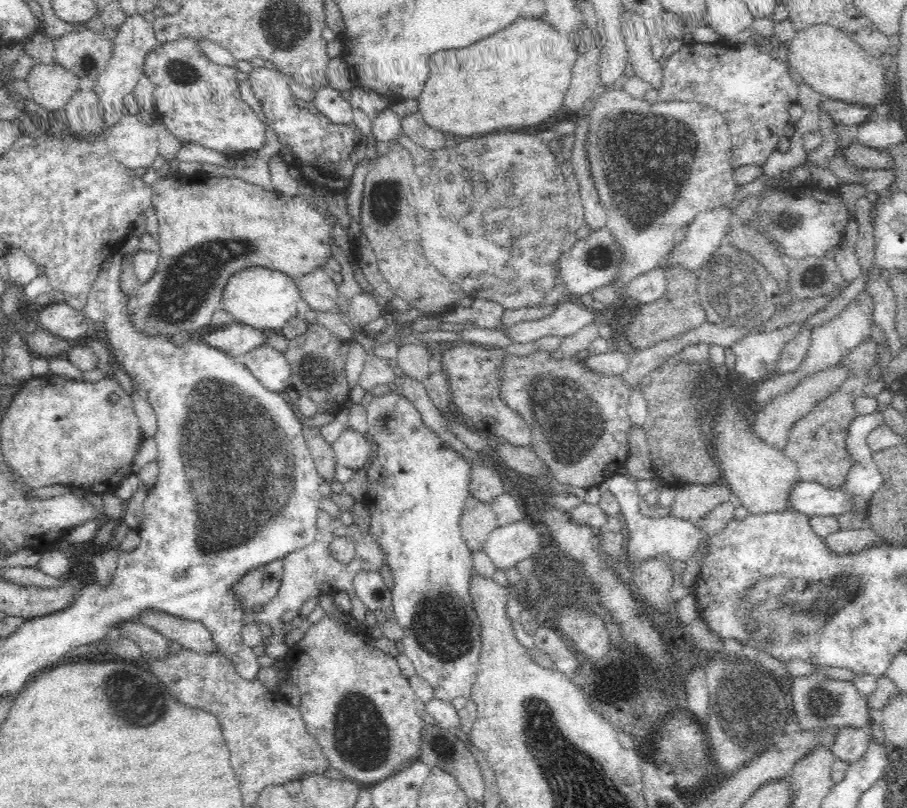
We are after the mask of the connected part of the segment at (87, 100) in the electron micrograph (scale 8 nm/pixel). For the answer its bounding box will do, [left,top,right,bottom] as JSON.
[61,89,104,138]

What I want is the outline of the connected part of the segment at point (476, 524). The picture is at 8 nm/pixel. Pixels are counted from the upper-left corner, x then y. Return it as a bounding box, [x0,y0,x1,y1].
[459,494,498,550]

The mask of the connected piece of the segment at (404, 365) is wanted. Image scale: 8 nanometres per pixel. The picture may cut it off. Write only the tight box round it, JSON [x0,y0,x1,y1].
[397,342,435,383]

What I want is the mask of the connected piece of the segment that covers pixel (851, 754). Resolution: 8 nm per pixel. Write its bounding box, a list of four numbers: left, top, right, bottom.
[830,726,871,765]

